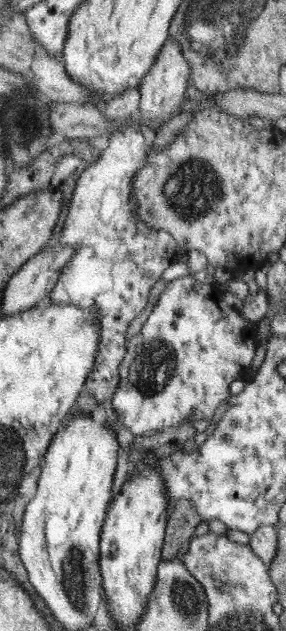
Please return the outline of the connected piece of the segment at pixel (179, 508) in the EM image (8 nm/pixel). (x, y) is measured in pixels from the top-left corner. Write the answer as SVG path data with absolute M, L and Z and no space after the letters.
M179 499L171 508L167 524L166 543L163 544L163 561L178 557L190 542L195 528L202 523L201 515L189 499Z

